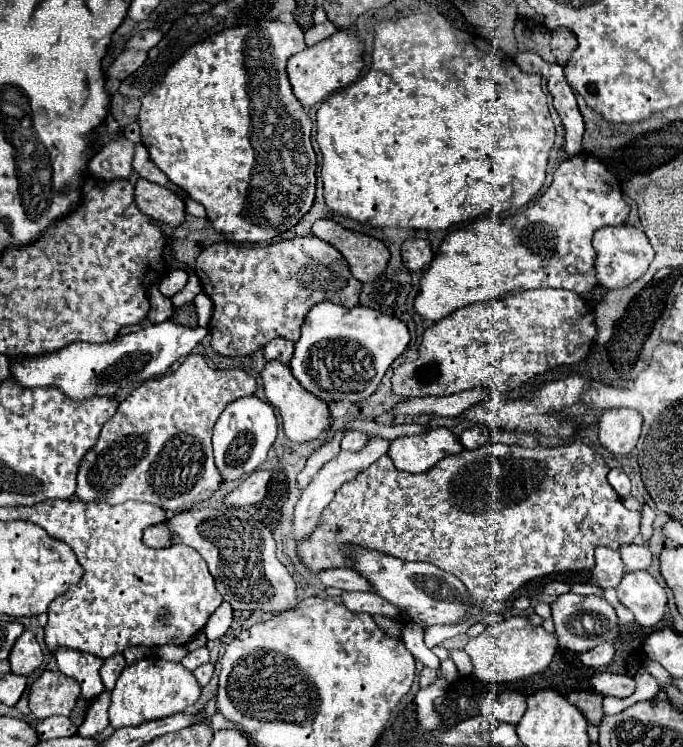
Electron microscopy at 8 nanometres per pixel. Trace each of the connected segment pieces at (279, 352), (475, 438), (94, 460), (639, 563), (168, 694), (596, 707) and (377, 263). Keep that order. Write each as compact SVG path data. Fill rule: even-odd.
M286 338L270 340L270 342L264 346L264 356L266 356L266 360L278 360L278 362L282 362L282 364L288 364L288 362L290 362L292 352L294 352L294 342L290 342L290 340L286 340Z
M480 426L466 428L466 430L460 434L460 442L462 442L462 446L468 448L468 450L476 450L476 448L484 446L488 440L490 440L490 430L488 430L488 428L480 428Z
M200 354L186 356L184 364L172 374L148 380L136 388L104 424L98 442L84 454L78 470L76 498L82 502L122 504L126 500L142 500L164 508L166 512L182 512L192 504L208 500L222 484L222 474L214 464L212 428L228 402L256 392L256 380L244 370L214 370Z
M626 544L626 546L620 546L618 552L620 552L622 562L626 564L626 568L630 572L646 570L650 566L652 554L650 554L650 550L644 544Z
M142 658L134 666L126 666L116 680L110 704L110 726L138 726L142 722L160 720L182 712L186 706L194 704L200 696L200 686L190 670L182 664L166 662L160 658Z
M572 692L566 696L584 716L590 724L600 724L602 722L602 696L596 692Z
M316 220L312 226L312 234L338 248L350 264L352 276L360 282L376 280L388 264L390 252L380 240L346 230L334 220Z

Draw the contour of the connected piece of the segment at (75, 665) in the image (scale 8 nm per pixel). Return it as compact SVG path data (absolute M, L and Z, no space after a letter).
M64 648L64 650L56 650L56 662L58 662L58 668L66 676L74 678L80 684L82 694L86 694L84 696L86 700L96 698L96 694L100 694L104 690L100 676L98 676L98 670L102 666L102 658Z

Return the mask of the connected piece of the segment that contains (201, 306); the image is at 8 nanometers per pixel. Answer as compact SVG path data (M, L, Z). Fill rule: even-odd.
M200 292L194 298L194 306L196 306L196 314L198 314L198 326L208 328L208 322L210 322L210 316L212 316L212 302L210 302L210 298L204 292Z

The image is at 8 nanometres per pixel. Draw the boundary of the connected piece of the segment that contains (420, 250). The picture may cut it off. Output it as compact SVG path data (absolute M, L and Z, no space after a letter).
M412 238L402 244L402 262L410 272L426 270L430 266L432 258L434 258L434 252L432 252L432 246L428 240Z

